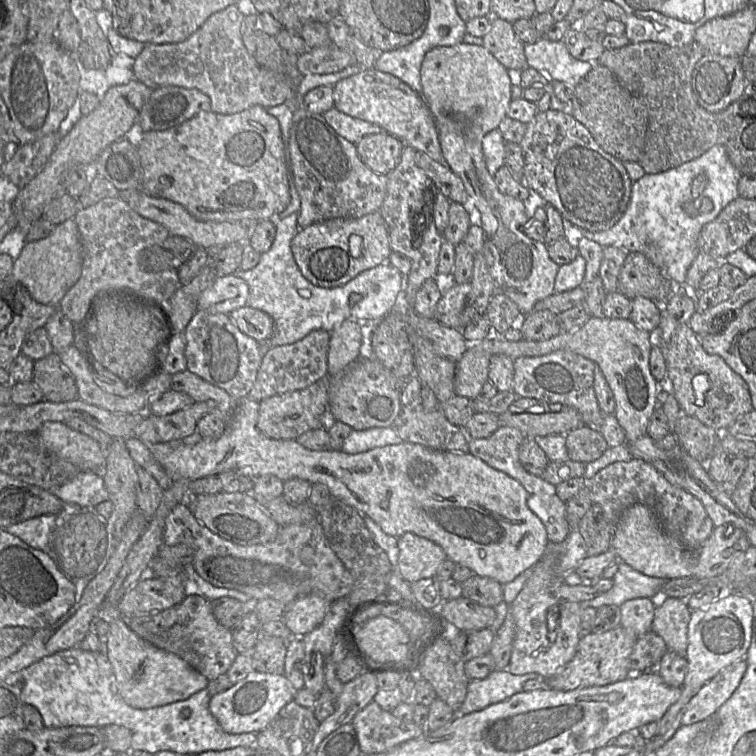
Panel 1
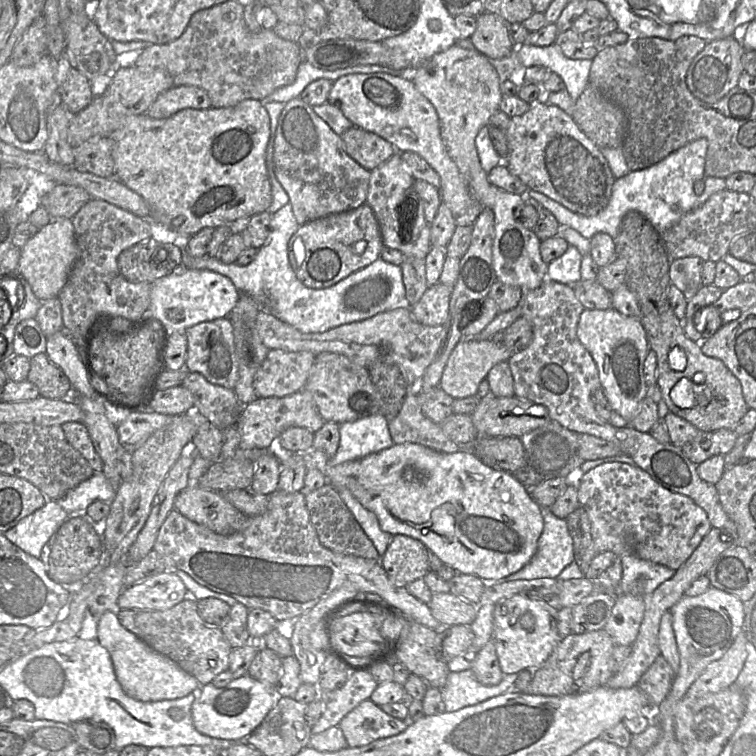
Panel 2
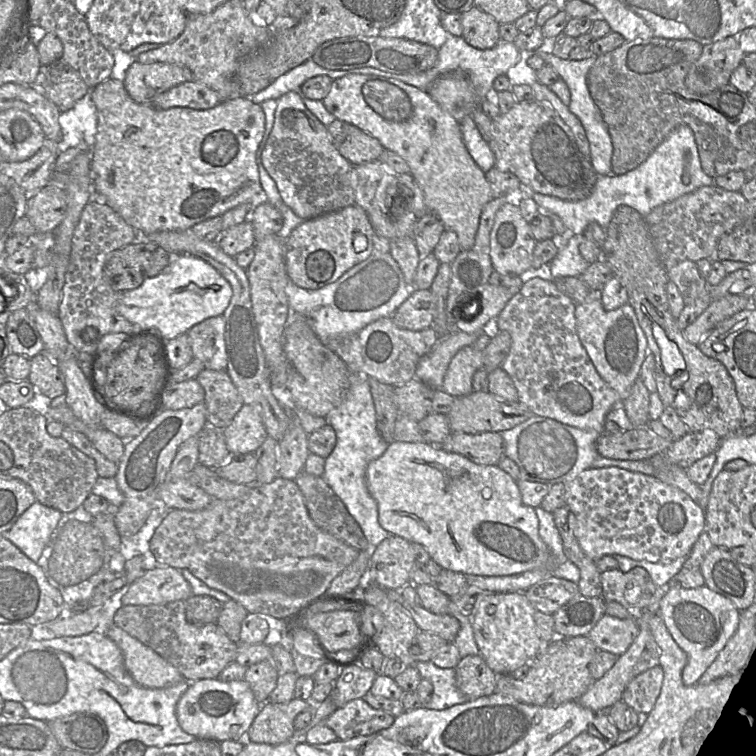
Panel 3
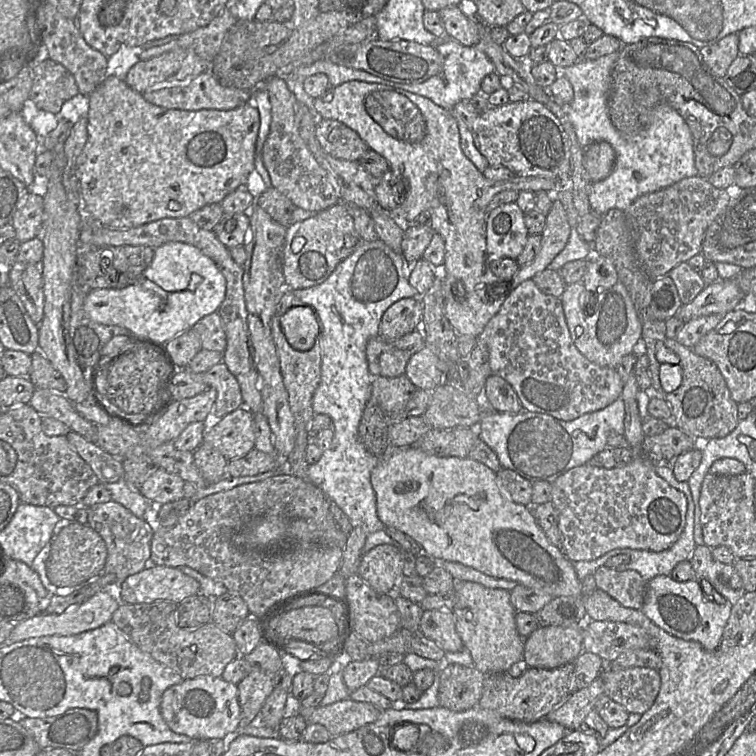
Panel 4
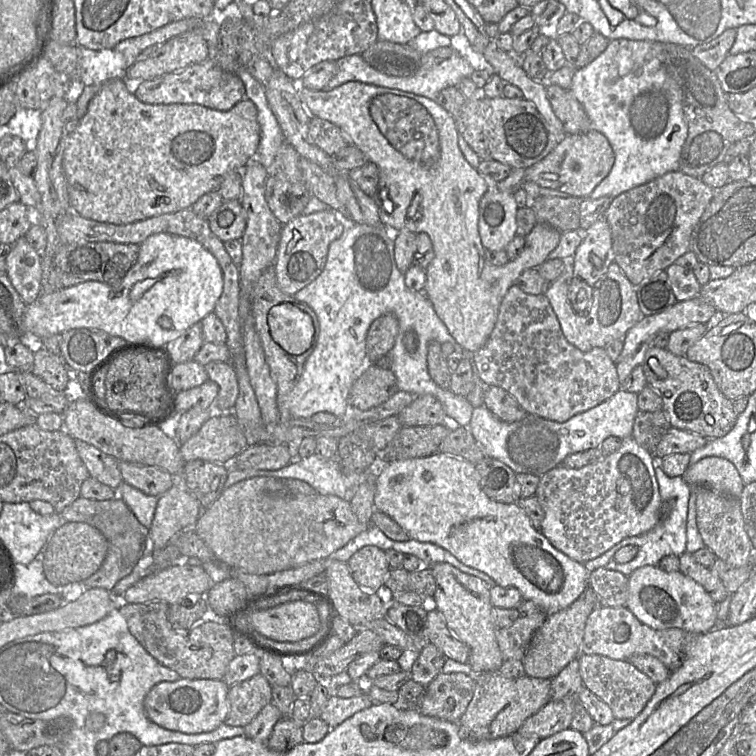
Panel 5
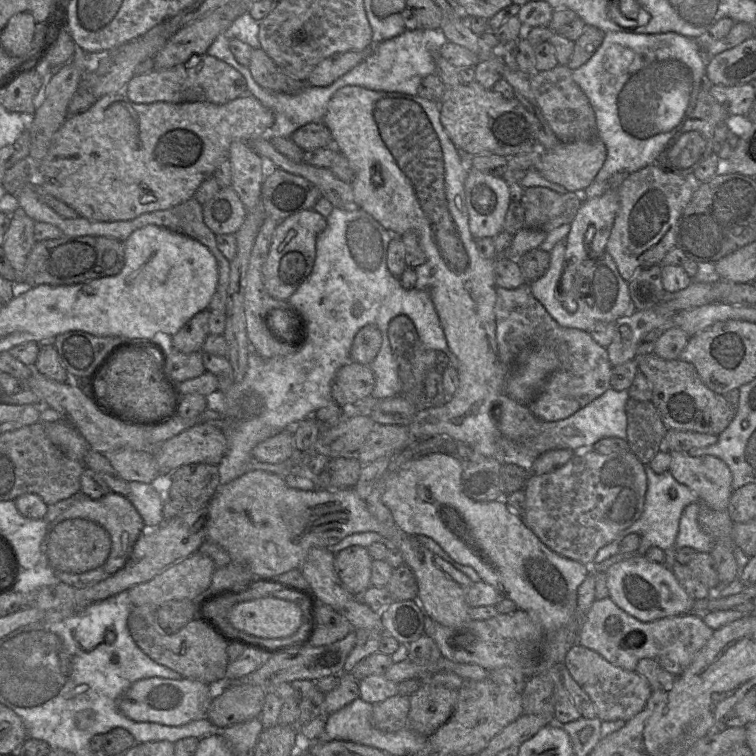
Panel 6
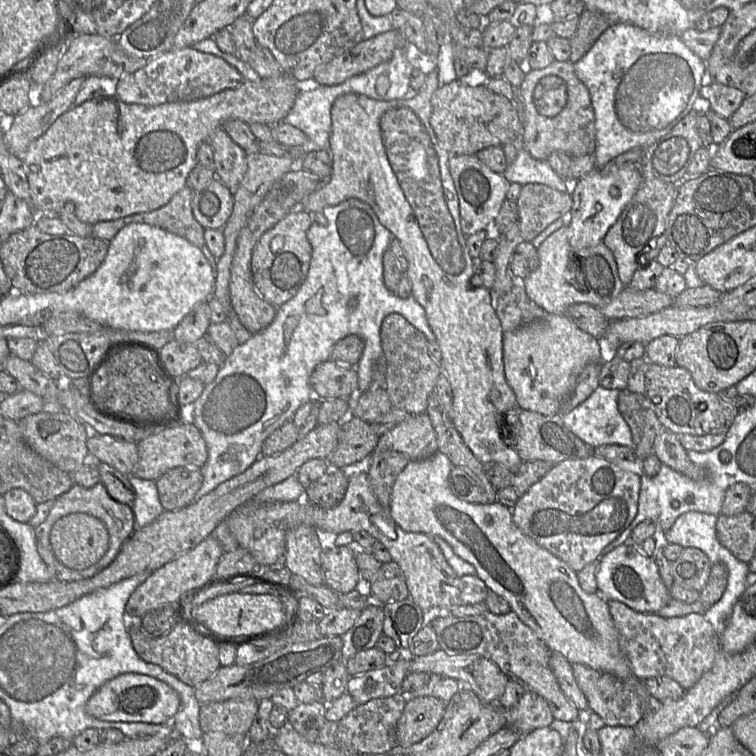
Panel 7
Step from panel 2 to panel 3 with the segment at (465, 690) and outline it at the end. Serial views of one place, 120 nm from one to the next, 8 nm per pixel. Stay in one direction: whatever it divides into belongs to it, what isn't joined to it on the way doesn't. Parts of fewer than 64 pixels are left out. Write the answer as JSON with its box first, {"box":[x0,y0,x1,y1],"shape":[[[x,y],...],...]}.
{"box":[413,661,470,710],"shape":[[[417,661],[413,666],[422,678],[429,680],[433,686],[431,700],[422,707],[444,710],[470,700],[458,689],[454,668],[441,668],[431,661]]]}

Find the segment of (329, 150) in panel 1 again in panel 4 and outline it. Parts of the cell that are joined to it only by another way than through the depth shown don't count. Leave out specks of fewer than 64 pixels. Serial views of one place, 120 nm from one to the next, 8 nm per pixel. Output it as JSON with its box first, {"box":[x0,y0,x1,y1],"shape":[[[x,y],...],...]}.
{"box":[262,75,342,213],"shape":[[[274,75],[265,82],[265,89],[271,103],[270,132],[264,143],[262,159],[267,169],[272,187],[276,188],[293,204],[314,213],[323,211],[342,201],[338,183],[315,159],[299,135],[294,120],[295,95],[289,90],[285,81]]]}

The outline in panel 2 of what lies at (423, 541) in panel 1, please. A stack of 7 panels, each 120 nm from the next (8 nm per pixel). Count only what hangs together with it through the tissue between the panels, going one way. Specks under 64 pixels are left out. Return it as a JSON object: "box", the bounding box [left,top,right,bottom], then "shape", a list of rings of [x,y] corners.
{"box":[379,535,430,587],"shape":[[[394,535],[379,562],[394,584],[406,587],[430,571],[428,554],[429,550],[419,540]]]}

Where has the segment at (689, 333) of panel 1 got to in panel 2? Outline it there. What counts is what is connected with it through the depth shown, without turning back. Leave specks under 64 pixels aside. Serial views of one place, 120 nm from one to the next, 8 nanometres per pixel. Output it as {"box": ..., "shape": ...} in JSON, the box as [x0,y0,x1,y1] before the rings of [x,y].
{"box":[615,211,749,431],"shape":[[[629,211],[622,217],[615,244],[616,257],[626,261],[626,286],[639,303],[639,319],[646,331],[649,349],[655,351],[657,355],[657,385],[670,412],[685,419],[700,431],[733,430],[733,427],[749,410],[743,396],[741,383],[721,360],[703,354],[700,343],[696,343],[686,336],[682,321],[675,316],[668,300],[668,291],[671,285],[669,271],[671,261],[661,236],[642,214]]]}

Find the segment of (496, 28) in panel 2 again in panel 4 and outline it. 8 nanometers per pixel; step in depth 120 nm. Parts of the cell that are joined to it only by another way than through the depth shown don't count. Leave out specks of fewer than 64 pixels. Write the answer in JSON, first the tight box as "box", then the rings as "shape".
{"box":[438,6,480,47],"shape":[[[458,6],[446,7],[438,11],[447,36],[466,47],[475,47],[480,42],[477,25]]]}

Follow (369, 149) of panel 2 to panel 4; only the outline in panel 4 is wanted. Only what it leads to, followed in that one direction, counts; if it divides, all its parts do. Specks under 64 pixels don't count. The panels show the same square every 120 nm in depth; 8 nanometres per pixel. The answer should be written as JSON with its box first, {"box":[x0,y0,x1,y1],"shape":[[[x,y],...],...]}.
{"box":[315,120,369,161],"shape":[[[337,120],[317,121],[315,134],[321,147],[338,159],[359,161],[369,150],[354,130]]]}

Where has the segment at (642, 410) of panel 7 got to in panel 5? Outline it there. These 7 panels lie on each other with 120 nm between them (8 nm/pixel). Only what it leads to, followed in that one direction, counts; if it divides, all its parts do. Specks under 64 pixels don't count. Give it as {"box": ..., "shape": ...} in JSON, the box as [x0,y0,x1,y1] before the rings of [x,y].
{"box":[631,411,671,455],"shape":[[[638,411],[631,436],[641,447],[654,455],[657,445],[670,428],[671,425],[662,411]]]}

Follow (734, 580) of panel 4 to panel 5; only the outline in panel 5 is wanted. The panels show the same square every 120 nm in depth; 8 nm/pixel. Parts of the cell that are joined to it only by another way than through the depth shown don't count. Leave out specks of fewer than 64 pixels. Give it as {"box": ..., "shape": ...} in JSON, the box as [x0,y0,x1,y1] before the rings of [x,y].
{"box":[679,553,730,603],"shape":[[[683,553],[679,556],[679,562],[680,572],[700,584],[716,603],[730,595],[719,577],[710,568],[698,563],[693,553]]]}

